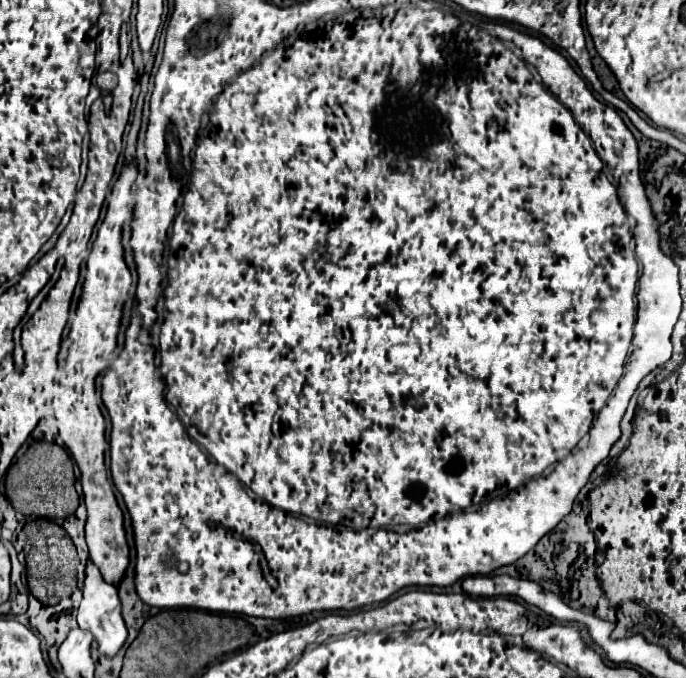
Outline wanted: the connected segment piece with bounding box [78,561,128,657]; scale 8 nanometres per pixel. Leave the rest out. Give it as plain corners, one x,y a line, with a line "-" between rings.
88,561
86,565
86,581
84,581
84,599
78,607
78,625
94,635
98,641
98,651
104,657
114,657
126,643
128,639
128,627
122,619
120,613
120,599
118,599
118,589
110,583
106,583
100,575
100,571

